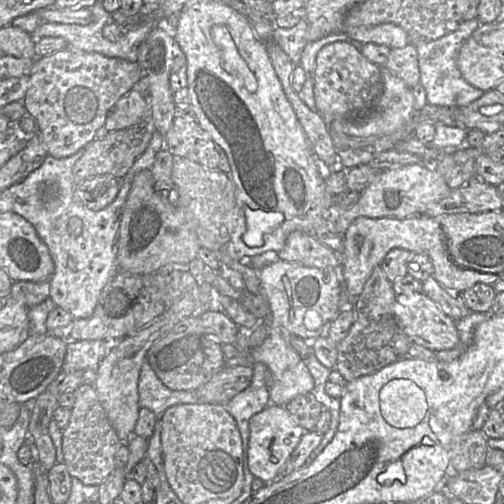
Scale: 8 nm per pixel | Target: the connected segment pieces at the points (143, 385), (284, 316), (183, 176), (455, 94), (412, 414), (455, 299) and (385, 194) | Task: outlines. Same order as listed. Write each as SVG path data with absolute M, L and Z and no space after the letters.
M147 357L143 360L138 381L139 407L149 408L158 420L171 406L198 403L195 391L172 390L166 387L152 369Z
M279 259L276 262L266 264L259 270L259 279L269 306L268 335L264 342L250 353L241 353L236 344L234 349L239 358L261 362L270 369L274 375L274 383L269 388L270 403L285 406L296 396L313 392L314 379L299 353L291 346L290 337L297 336L309 342L325 335L330 323L339 313L341 285L344 283L342 266L336 268L306 267L299 263L288 262Z
M174 156L172 180L179 194L176 205L155 191L150 169L134 176L120 221L116 248L118 269L137 275L150 274L167 264L188 265L198 257L201 247L212 251L226 247L238 217L230 175Z
M477 19L463 22L455 31L433 41L422 41L416 44L420 84L426 91L427 102L440 107L465 107L479 99L484 91L470 85L461 75L457 67L457 57L463 43L480 27Z
M393 379L380 391L380 410L382 417L391 426L412 428L427 413L426 395L412 380Z
M432 275L422 282L423 292L435 301L454 321L468 316L471 312L462 297L462 293L447 289Z
M419 164L382 170L375 180L360 192L360 198L353 207L342 210L333 205L327 209L340 233L345 234L351 223L361 216L374 219L386 217L404 219L422 215L429 204L446 198L452 190L435 169L428 169Z

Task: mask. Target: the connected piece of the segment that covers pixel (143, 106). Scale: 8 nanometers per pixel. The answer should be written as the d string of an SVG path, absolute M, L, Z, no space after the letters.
M132 88L121 96L108 113L104 128L107 131L126 129L149 118L149 95L143 96Z

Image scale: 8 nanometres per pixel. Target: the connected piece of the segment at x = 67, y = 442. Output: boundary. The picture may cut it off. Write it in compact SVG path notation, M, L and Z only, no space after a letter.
M83 382L73 393L74 404L70 420L62 430L64 464L71 477L85 485L98 486L116 467L115 454L121 441L99 402L94 385Z

